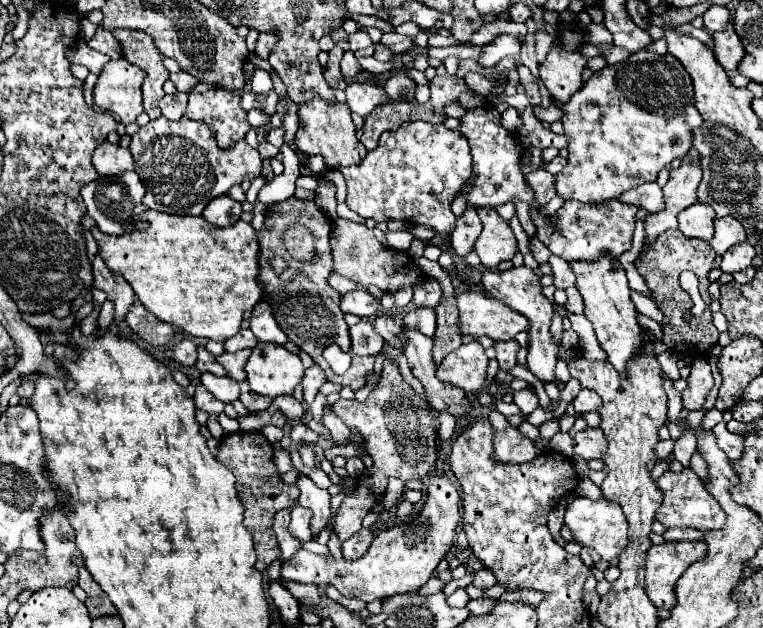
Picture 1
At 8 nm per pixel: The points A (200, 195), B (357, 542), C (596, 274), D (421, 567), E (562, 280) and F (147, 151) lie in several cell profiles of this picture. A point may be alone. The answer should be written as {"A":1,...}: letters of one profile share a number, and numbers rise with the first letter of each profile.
{"A":1,"B":2,"C":3,"D":4,"E":5,"F":1}

